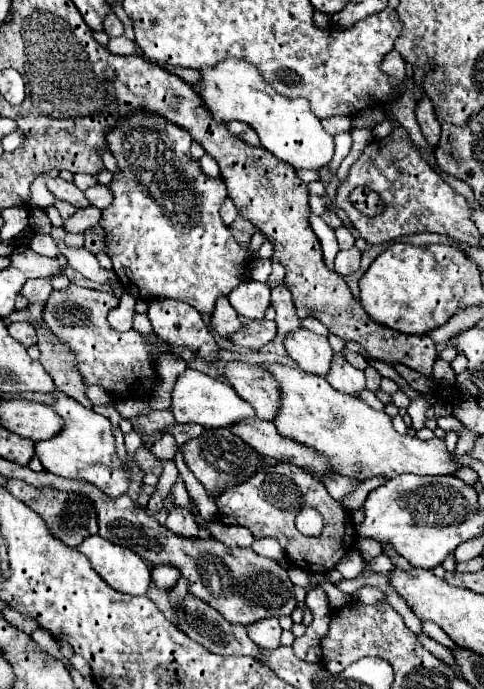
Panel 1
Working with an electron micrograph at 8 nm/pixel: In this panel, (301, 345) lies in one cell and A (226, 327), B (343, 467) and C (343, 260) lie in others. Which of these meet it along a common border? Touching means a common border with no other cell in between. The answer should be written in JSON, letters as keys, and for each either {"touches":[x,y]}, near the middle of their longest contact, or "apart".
{"A":"apart","B":{"touches":[310,372]},"C":"apart"}

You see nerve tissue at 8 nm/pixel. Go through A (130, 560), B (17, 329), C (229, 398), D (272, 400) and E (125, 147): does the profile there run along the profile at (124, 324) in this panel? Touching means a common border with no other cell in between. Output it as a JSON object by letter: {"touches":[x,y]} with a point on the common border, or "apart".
{"A":"apart","B":"apart","C":"apart","D":"apart","E":{"touches":[131,295]}}

